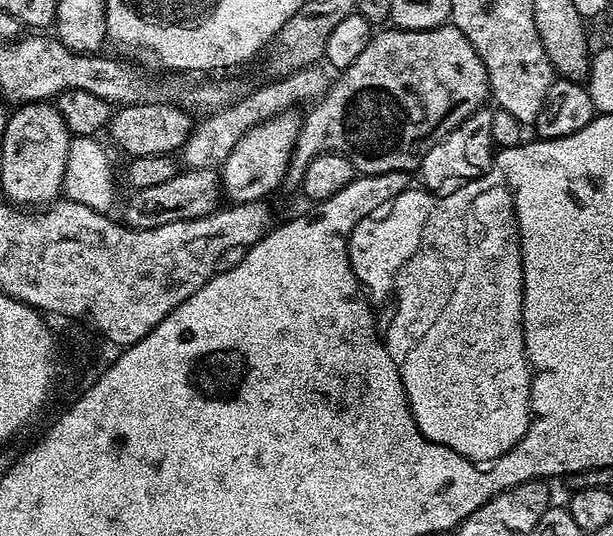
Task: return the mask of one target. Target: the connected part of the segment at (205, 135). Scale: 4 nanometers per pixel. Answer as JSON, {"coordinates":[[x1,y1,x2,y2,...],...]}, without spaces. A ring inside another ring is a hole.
{"coordinates":[[313,65,301,71,296,71,293,75,273,78,268,81,272,83,262,84,261,87,256,88,249,95,248,92,243,94,228,107,205,114,203,116,204,121,202,123,197,122,193,126,192,131,188,134,188,140,183,145,183,166,193,171,219,169,224,166,226,157,230,157,234,145,238,145,240,138,250,129,254,129,254,125,270,121,270,117,274,117,283,111,299,108,301,106,299,103,309,102,308,104,311,104,313,101,319,100,320,96,330,86,330,79,327,79,319,71,320,69,319,66]]}

